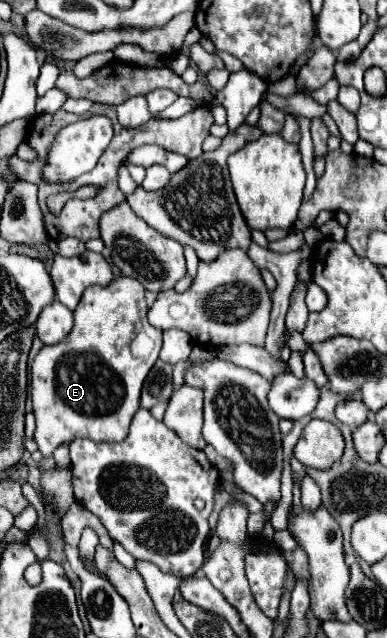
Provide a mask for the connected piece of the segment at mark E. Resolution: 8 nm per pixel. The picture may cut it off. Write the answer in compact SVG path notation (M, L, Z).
M118 277L106 287L88 287L80 305L74 309L74 329L58 345L42 347L32 361L32 405L36 417L34 441L44 457L52 455L62 443L78 437L92 441L124 441L130 421L140 407L142 383L158 359L162 349L162 331L152 327L146 319L146 289L132 277Z

